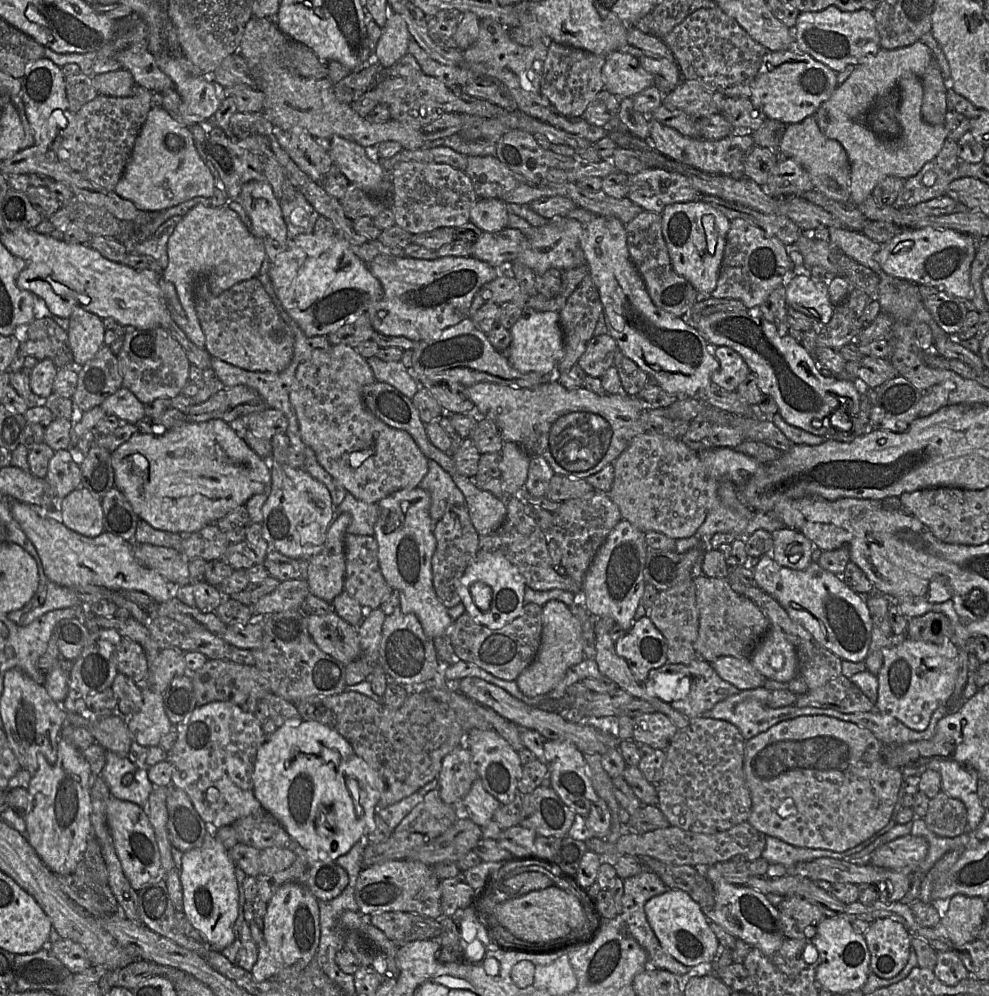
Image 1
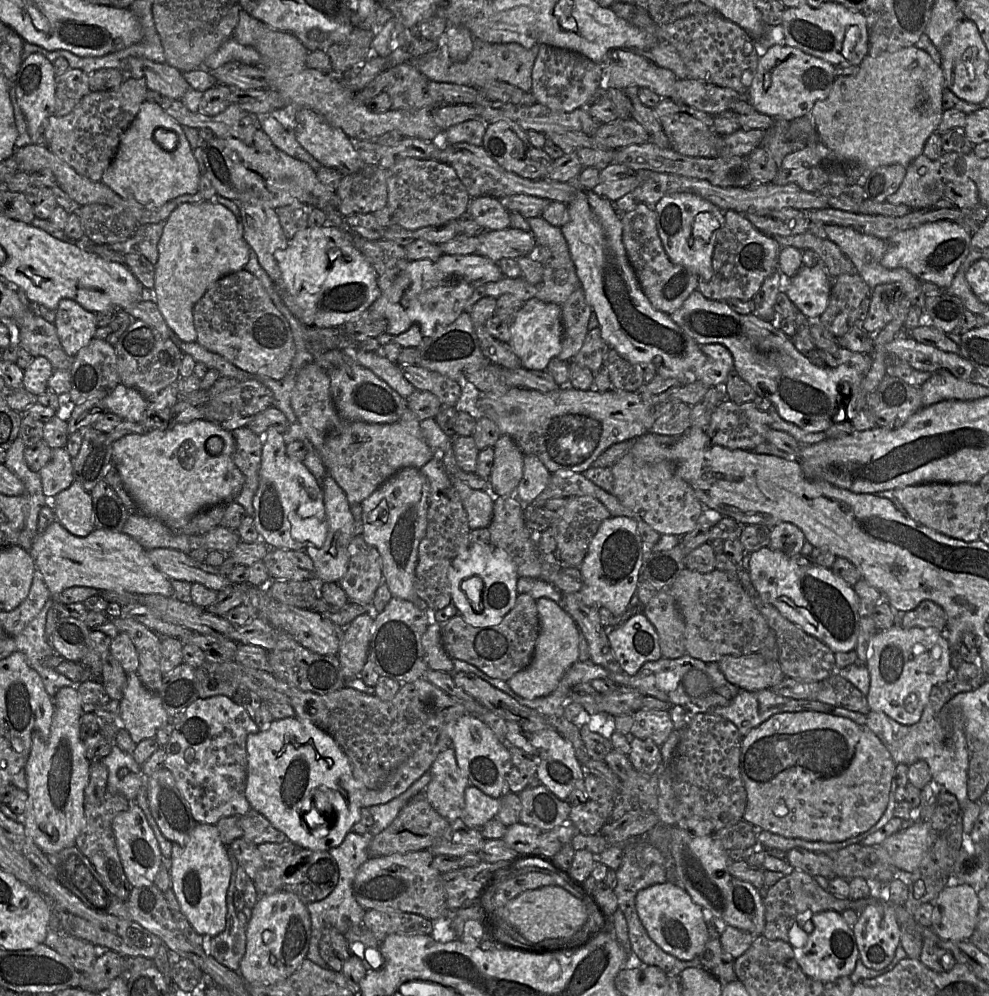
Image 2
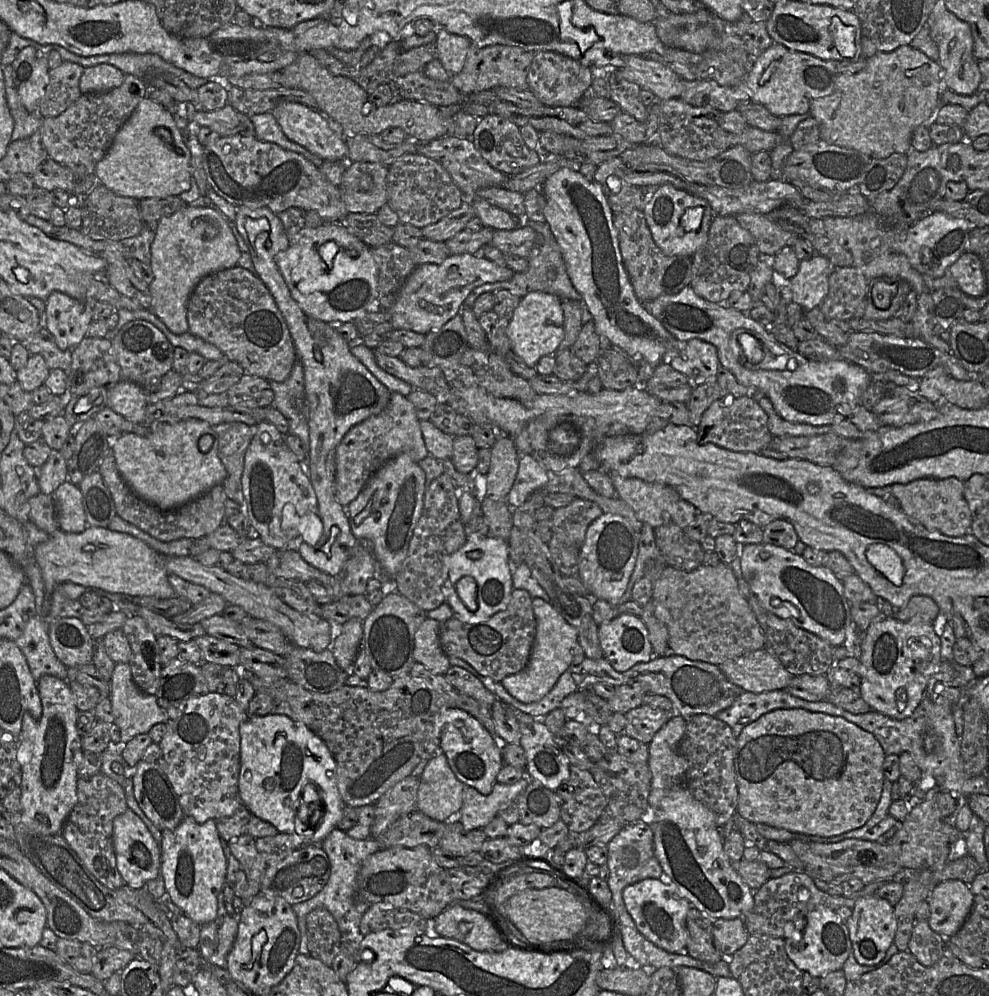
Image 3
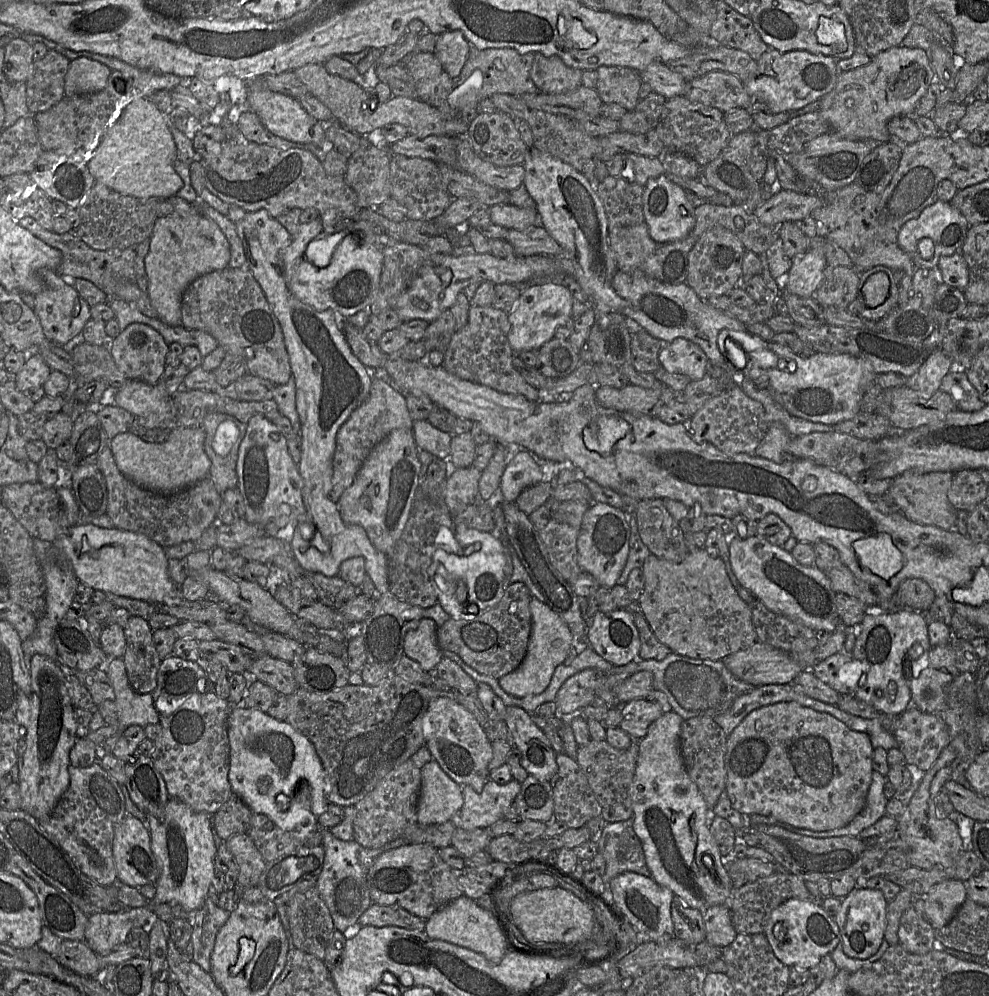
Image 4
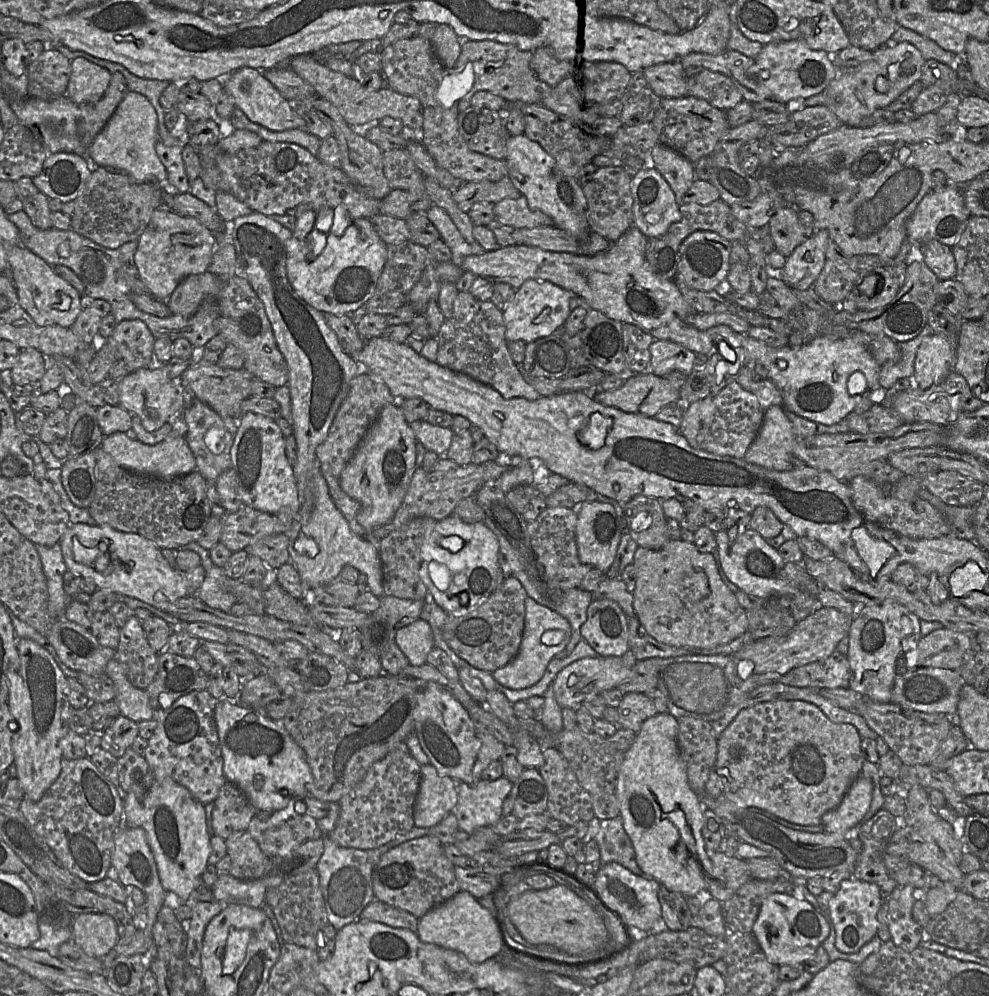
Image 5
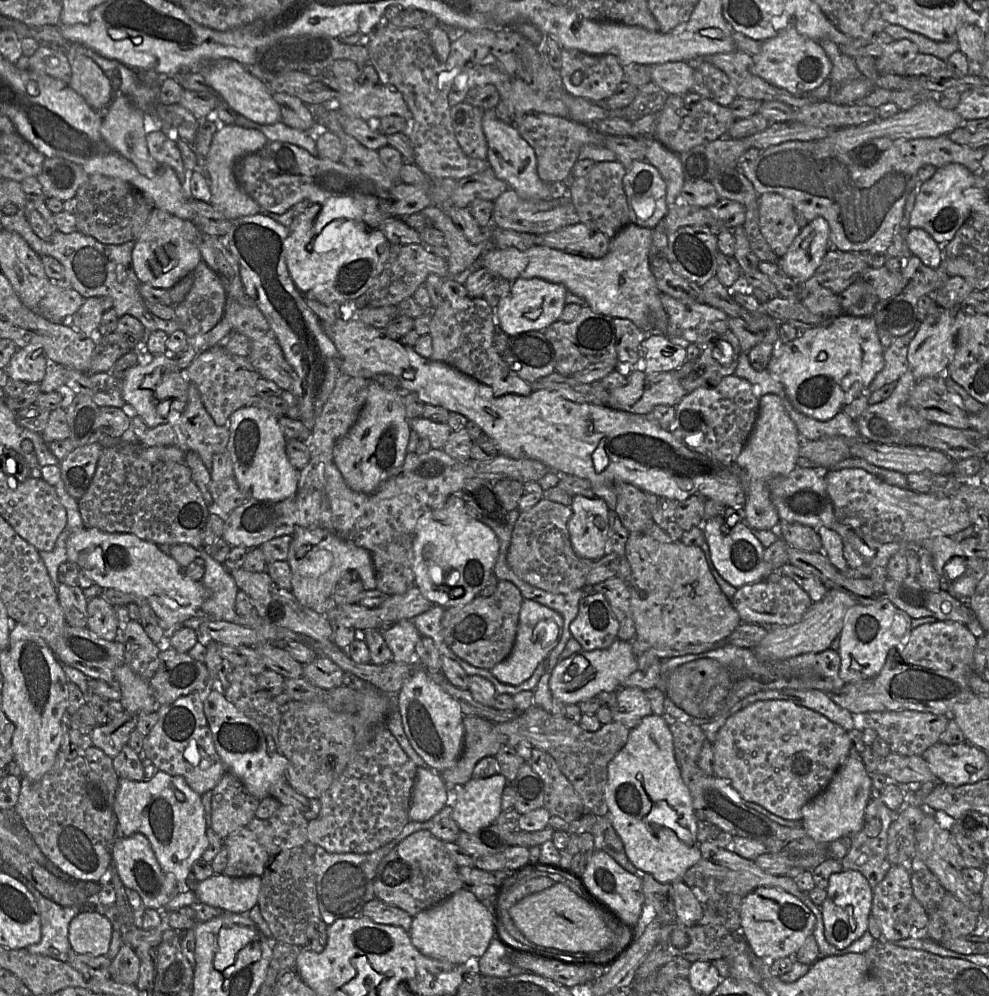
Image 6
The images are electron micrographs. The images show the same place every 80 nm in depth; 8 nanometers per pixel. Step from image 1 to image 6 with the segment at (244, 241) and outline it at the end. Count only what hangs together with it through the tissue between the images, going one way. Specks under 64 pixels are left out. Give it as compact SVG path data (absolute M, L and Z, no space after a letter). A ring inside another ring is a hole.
M153 208L132 250L132 264L140 283L171 290L182 278L192 274L202 261L202 232L196 224Z

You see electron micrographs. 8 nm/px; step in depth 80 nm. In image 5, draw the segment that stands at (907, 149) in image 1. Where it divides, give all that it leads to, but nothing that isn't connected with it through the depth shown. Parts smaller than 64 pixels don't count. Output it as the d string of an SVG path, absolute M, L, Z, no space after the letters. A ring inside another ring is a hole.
M893 42L877 49L874 58L866 61L854 69L841 70L838 77L827 88L826 106L843 122L844 125L853 127L869 127L874 123L861 123L872 115L874 111L886 108L916 84L921 76L925 59L919 49L908 42Z

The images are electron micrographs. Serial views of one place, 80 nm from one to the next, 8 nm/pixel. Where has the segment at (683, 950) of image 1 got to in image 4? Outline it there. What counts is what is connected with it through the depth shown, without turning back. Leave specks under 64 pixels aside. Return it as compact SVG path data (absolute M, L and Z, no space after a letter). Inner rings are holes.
M624 872L610 882L610 892L616 908L644 941L659 941L674 937L671 904L675 895L669 889L651 877Z

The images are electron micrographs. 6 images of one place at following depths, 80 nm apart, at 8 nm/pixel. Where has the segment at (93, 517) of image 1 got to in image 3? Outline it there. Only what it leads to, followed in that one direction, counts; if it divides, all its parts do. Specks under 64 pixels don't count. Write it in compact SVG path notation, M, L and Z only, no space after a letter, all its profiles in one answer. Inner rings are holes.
M65 481L53 493L56 516L60 529L80 533L88 526L79 487Z

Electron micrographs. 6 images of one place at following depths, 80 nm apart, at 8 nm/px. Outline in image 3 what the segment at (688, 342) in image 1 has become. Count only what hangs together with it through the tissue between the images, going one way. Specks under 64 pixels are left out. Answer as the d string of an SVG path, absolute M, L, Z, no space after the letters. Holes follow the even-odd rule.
M564 166L559 169L557 172L549 176L539 187L540 192L545 198L545 206L543 209L543 213L545 216L545 221L549 224L549 227L561 249L561 253L566 265L566 269L568 275L576 288L579 294L582 297L583 305L589 310L590 314L593 317L593 321L595 324L595 328L597 334L604 340L605 344L608 344L612 347L621 348L637 365L638 360L644 360L654 366L659 365L666 361L670 353L675 353L680 345L680 342L676 340L645 307L644 303L636 296L634 287L630 281L629 275L626 271L626 268L623 263L620 246L619 246L619 239L618 239L618 232L614 225L614 213L611 210L607 197L600 185L597 184L595 181L587 180L576 168L575 166Z

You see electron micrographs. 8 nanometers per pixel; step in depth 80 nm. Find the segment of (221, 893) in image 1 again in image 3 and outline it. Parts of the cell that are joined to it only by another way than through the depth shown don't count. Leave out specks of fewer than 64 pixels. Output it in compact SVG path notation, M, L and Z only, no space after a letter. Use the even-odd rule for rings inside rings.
M185 816L174 830L162 832L159 876L164 880L166 895L199 926L214 921L218 917L218 897L227 873L227 860L216 820L198 823Z

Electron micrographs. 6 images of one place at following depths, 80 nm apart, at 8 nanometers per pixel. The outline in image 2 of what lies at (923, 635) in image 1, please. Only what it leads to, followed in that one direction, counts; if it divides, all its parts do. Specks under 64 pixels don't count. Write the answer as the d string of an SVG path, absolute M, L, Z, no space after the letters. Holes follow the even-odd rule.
M924 600L915 609L904 613L901 626L905 629L934 629L943 635L946 627L946 614L936 603Z

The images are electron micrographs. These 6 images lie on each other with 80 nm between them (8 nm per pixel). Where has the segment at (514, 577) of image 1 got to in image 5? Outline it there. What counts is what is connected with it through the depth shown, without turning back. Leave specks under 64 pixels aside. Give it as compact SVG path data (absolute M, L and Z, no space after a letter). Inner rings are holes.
M454 514L431 524L425 534L421 547L419 576L425 584L429 599L440 606L448 615L463 616L499 589L504 581L499 565L499 541L496 535L483 523L466 523ZM457 536L462 539L463 547L458 552L450 552L439 545L442 537ZM431 563L444 567L448 576L448 591L441 591L431 577Z

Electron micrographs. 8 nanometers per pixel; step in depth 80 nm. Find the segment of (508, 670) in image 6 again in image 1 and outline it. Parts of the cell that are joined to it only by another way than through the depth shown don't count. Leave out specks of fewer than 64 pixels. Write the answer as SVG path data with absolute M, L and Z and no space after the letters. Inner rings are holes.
M551 600L541 608L542 634L537 655L534 661L515 680L519 689L529 697L543 695L551 691L566 671L580 663L584 658L579 622L572 615L569 607L562 602Z

